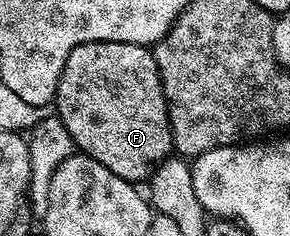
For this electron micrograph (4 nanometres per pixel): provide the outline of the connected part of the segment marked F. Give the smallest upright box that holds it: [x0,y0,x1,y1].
[53,40,172,182]

